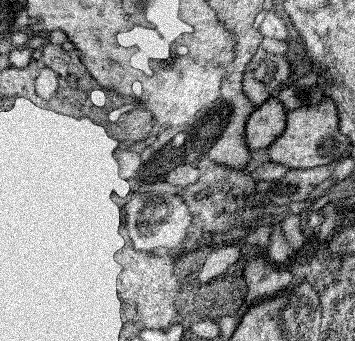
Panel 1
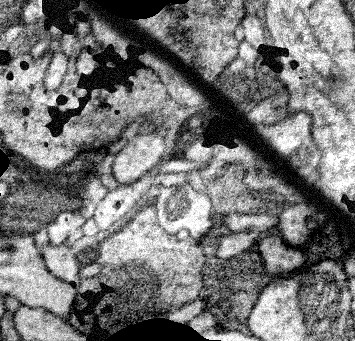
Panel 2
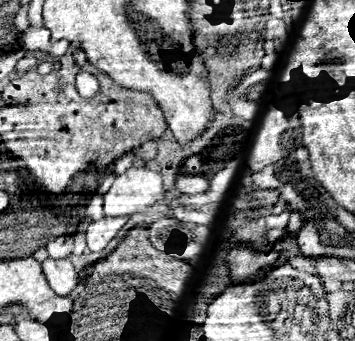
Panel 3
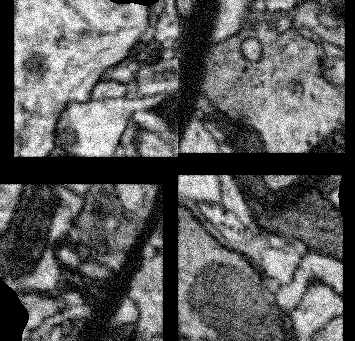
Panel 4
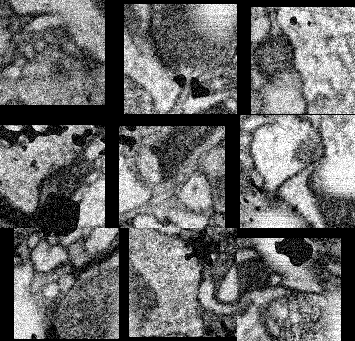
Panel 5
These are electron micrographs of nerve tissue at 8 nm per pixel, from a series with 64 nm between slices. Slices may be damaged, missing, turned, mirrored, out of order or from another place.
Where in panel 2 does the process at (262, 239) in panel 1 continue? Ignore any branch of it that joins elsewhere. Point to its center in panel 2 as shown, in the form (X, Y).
(236, 223)

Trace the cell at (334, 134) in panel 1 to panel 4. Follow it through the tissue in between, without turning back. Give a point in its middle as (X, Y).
(91, 129)

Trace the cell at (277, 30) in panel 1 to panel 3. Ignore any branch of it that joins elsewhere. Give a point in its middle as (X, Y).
(275, 30)

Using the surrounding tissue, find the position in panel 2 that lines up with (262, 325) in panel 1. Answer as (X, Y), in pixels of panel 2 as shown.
(282, 304)

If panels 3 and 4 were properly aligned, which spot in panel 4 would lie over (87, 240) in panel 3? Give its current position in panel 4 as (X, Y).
(241, 227)

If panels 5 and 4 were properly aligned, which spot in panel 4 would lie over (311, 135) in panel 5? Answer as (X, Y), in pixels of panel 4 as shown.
(68, 127)

